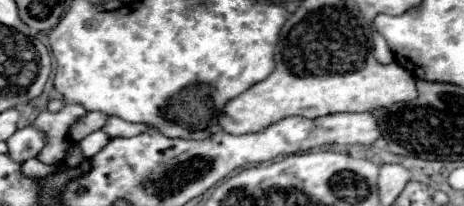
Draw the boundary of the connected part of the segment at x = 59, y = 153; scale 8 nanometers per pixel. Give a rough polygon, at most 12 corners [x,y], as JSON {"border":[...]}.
{"border":[[78,103],[42,111],[34,129],[44,133],[38,161],[62,165],[72,145],[70,125],[88,111]]}

